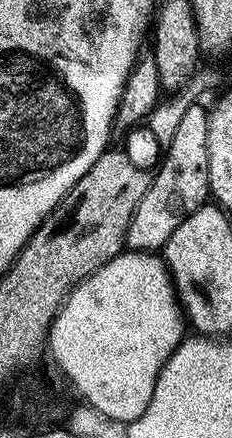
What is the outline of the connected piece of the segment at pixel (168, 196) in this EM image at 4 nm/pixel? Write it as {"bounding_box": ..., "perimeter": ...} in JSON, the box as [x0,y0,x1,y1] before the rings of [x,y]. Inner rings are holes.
{"bounding_box":[126,103,211,253],"perimeter":[[[202,103],[189,106],[189,110],[185,110],[185,114],[181,114],[181,122],[177,125],[177,134],[173,134],[173,142],[162,153],[163,165],[151,177],[151,185],[145,194],[145,198],[141,198],[141,202],[137,206],[137,210],[133,214],[133,218],[129,222],[129,230],[127,231],[126,247],[133,252],[153,252],[158,253],[167,244],[167,240],[173,234],[173,230],[177,230],[177,226],[181,226],[181,222],[185,222],[185,218],[189,218],[189,214],[193,214],[193,210],[197,210],[202,204],[208,203],[211,196],[211,183],[209,182],[209,112]]]}

